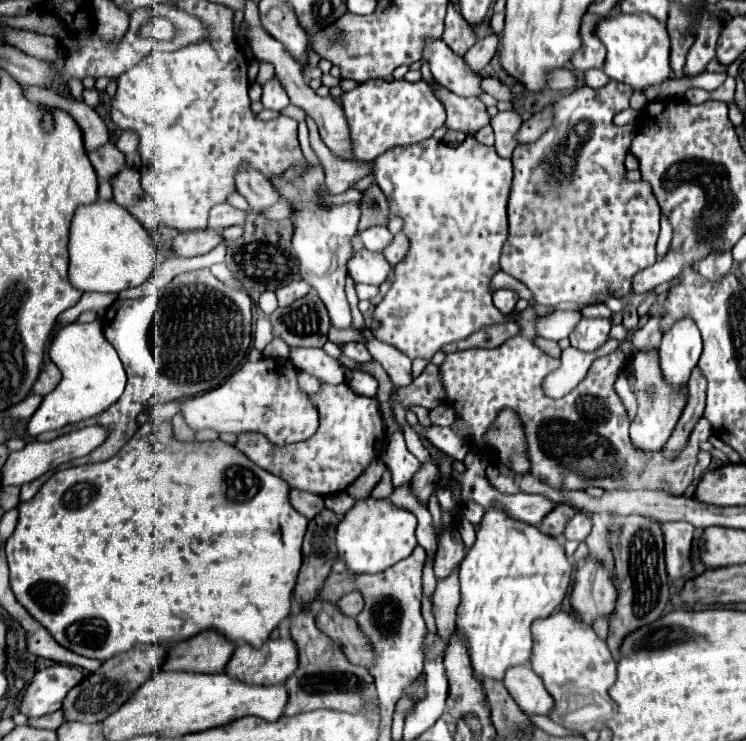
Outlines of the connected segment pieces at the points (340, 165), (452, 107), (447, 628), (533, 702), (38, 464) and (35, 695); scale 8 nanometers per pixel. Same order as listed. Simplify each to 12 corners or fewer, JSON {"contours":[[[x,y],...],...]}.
{"contours":[[[306,116],[310,146],[326,168],[332,194],[350,190],[372,174],[372,162],[336,158]],[[430,84],[446,106],[446,126],[478,132],[490,122],[476,97]],[[458,574],[432,594],[432,616],[444,644],[454,634],[460,602]],[[530,666],[504,686],[526,716],[550,716],[554,698]],[[86,426],[50,442],[10,452],[2,486],[32,482],[86,456],[108,438],[106,426]],[[54,664],[26,686],[20,712],[40,718],[62,708],[84,678]]]}

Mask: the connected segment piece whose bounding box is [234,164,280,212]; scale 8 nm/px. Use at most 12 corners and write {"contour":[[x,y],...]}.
{"contour":[[244,164],[236,180],[252,210],[278,202],[268,178]]}

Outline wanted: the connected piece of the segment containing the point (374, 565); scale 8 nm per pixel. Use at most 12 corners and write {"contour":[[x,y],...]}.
{"contour":[[358,500],[336,528],[354,574],[408,558],[416,516],[390,500]]}

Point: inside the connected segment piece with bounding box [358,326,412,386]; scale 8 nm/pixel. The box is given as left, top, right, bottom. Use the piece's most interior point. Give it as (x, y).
(397, 364)

